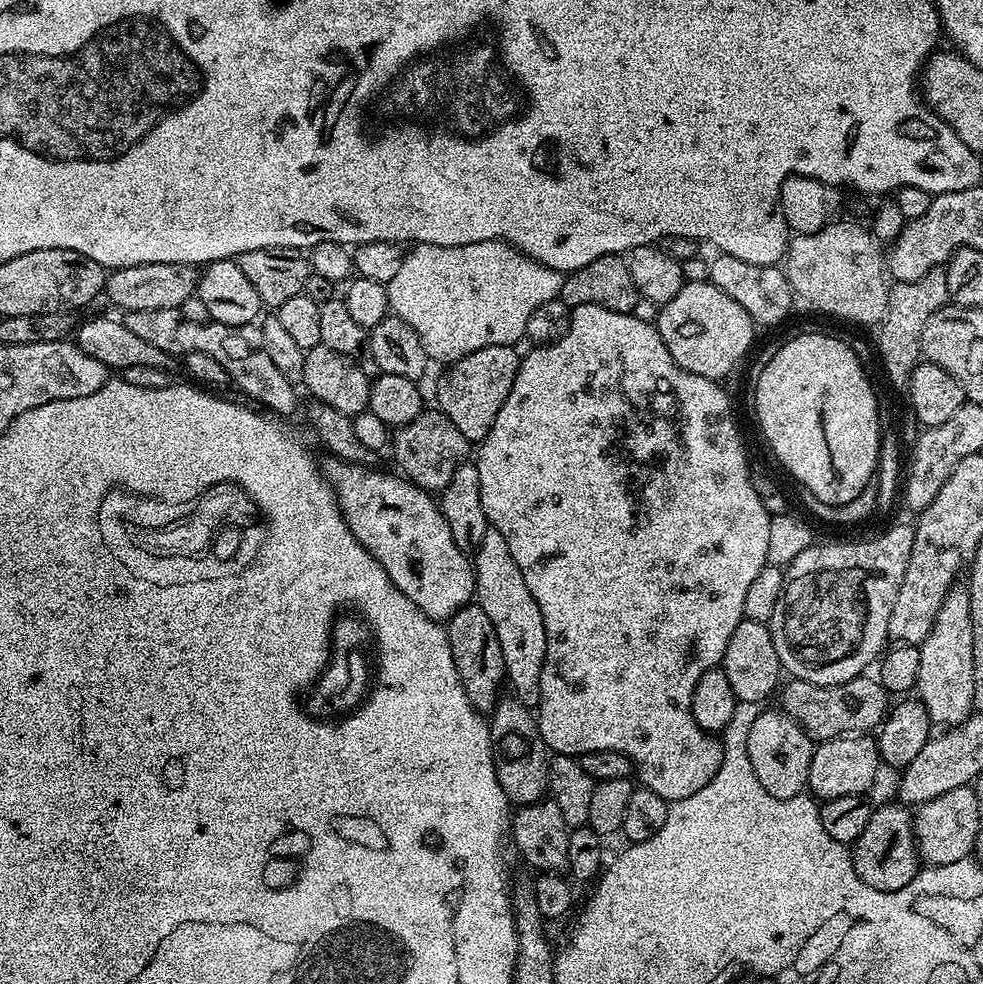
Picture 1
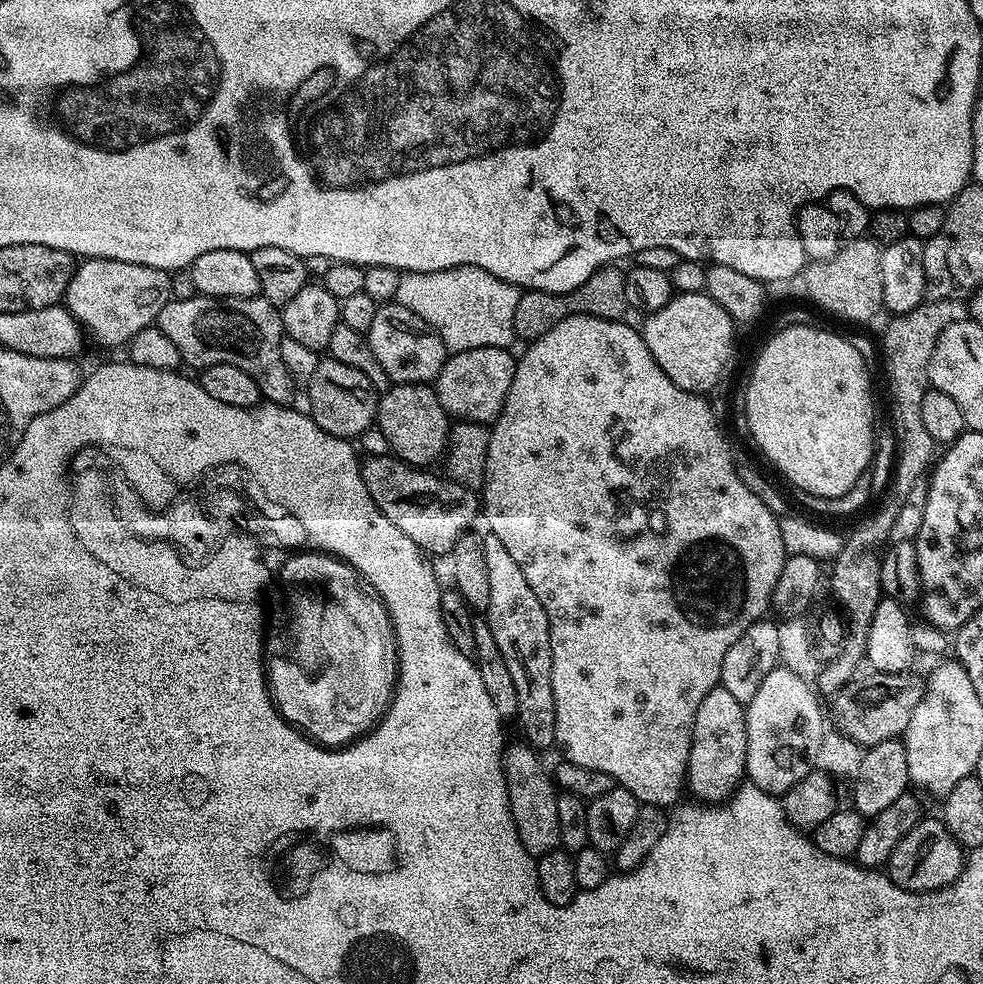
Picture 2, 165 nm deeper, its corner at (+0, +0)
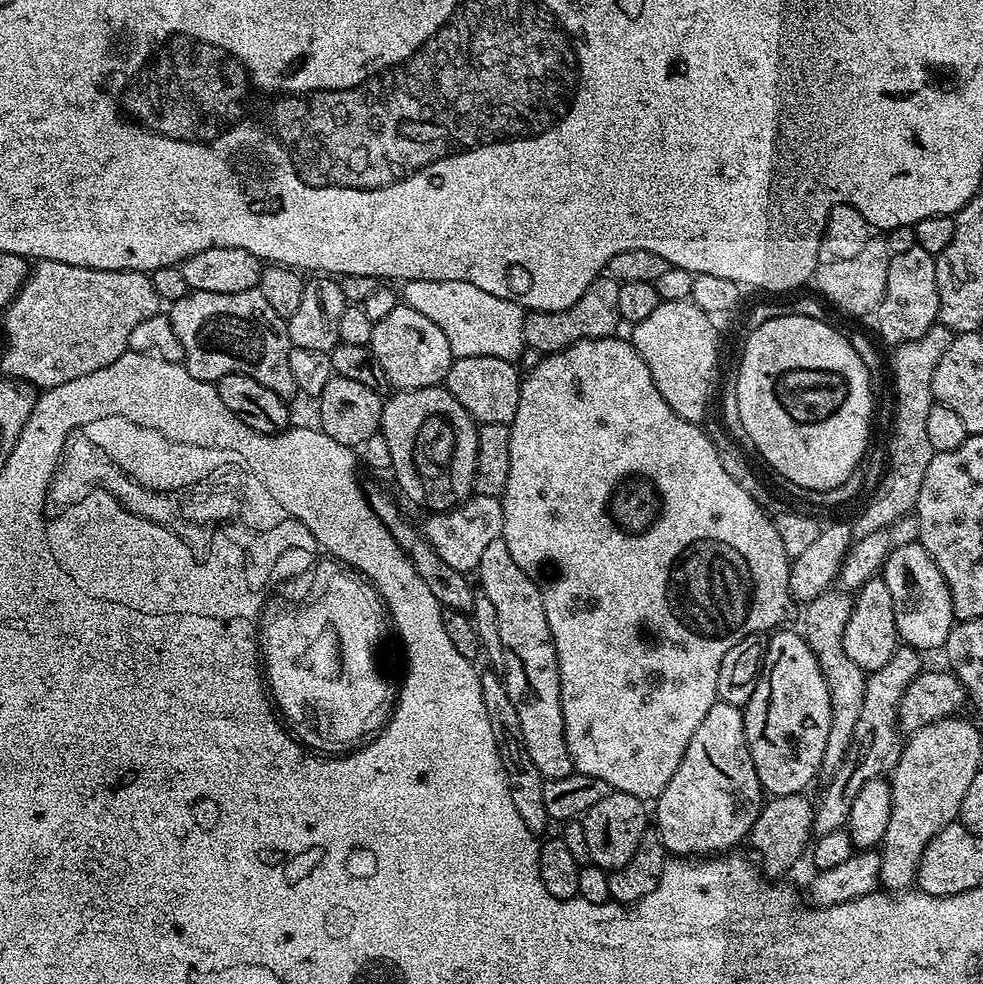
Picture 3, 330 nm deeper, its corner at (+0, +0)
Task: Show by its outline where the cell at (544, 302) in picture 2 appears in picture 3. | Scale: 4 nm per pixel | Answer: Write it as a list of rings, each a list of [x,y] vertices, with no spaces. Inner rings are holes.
[[[601,274],[585,290],[582,298],[578,298],[578,302],[574,302],[574,306],[570,306],[566,310],[558,310],[557,312],[529,311],[524,317],[525,345],[529,349],[533,348],[534,351],[540,352],[536,354],[547,354],[549,352],[560,352],[579,340],[593,340],[594,338],[613,335],[617,331],[616,327],[621,327],[622,324],[620,311],[618,310],[618,290],[620,286],[620,281],[616,280],[613,276]]]

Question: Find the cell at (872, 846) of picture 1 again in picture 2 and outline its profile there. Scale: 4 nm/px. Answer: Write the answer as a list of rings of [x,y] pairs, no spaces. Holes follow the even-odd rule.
[[[943,819],[924,820],[921,824],[913,823],[902,842],[894,846],[886,865],[886,875],[907,892],[937,892],[959,878],[965,859],[965,849],[952,837]]]

